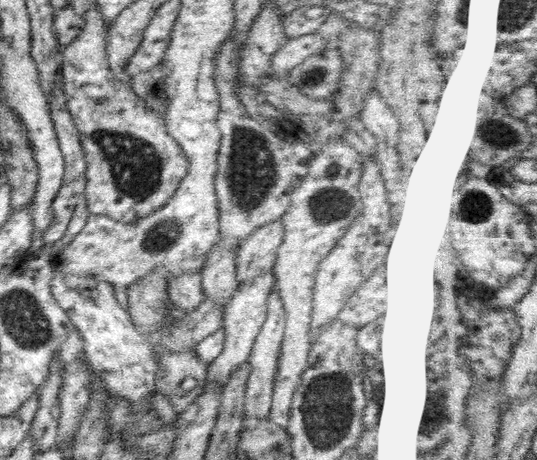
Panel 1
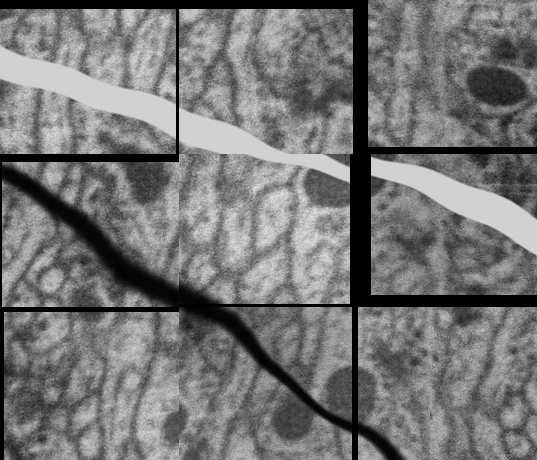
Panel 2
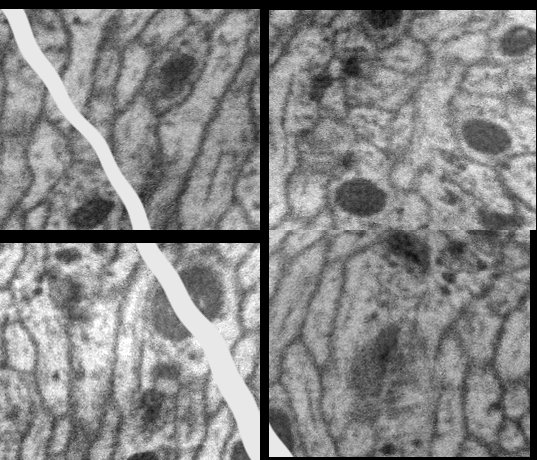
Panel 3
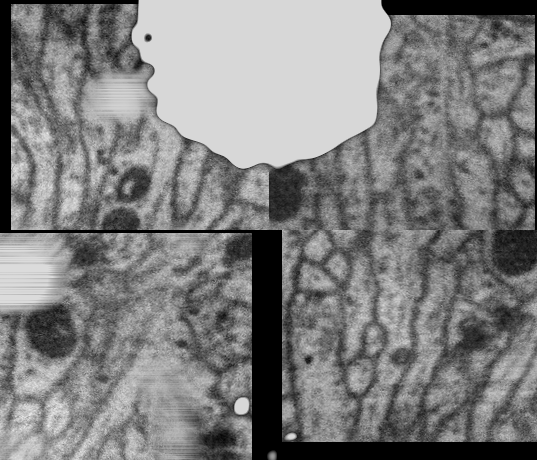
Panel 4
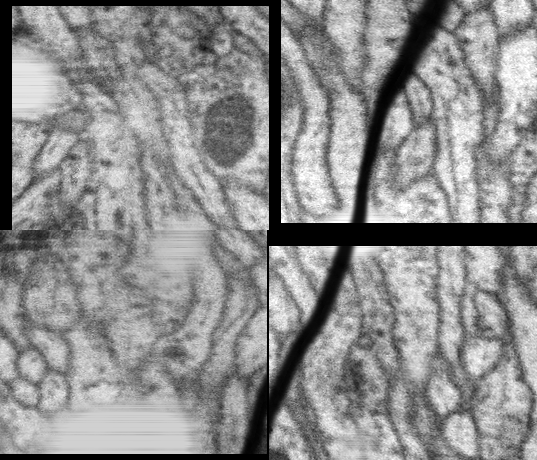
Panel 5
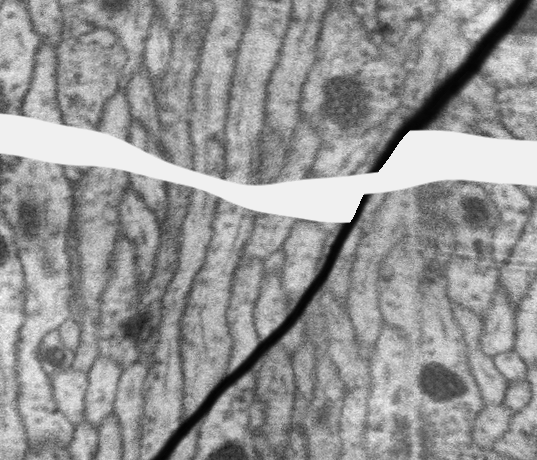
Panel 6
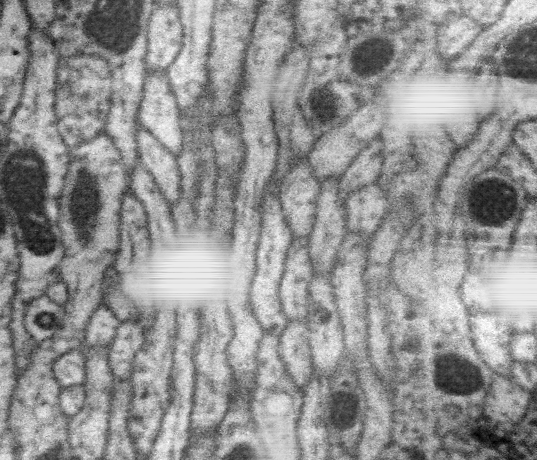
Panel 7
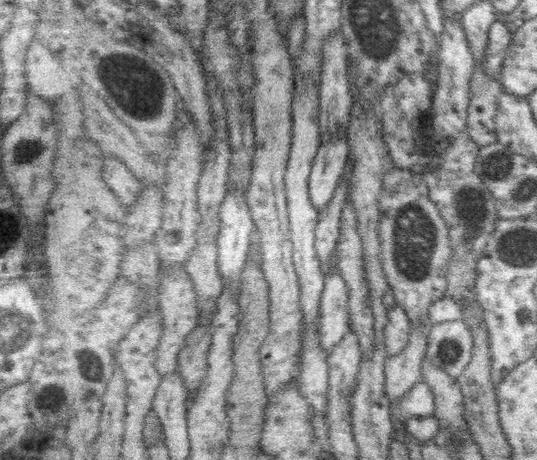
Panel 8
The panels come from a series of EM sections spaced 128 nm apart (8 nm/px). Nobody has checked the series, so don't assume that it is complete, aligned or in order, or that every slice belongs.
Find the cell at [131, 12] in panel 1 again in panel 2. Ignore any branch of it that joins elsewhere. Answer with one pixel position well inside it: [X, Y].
[146, 57]

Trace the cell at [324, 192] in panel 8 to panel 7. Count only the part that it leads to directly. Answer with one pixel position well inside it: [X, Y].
[159, 111]

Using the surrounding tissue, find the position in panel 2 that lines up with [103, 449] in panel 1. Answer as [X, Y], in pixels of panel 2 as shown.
[145, 434]

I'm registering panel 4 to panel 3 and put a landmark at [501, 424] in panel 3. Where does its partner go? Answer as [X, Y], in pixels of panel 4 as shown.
[518, 191]

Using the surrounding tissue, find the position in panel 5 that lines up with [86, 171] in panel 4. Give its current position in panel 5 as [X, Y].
[478, 184]

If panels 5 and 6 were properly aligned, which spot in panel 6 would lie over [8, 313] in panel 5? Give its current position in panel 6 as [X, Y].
[513, 323]

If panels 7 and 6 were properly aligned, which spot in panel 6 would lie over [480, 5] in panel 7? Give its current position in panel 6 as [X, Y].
[499, 3]

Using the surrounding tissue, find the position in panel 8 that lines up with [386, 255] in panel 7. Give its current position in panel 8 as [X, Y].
[109, 287]

